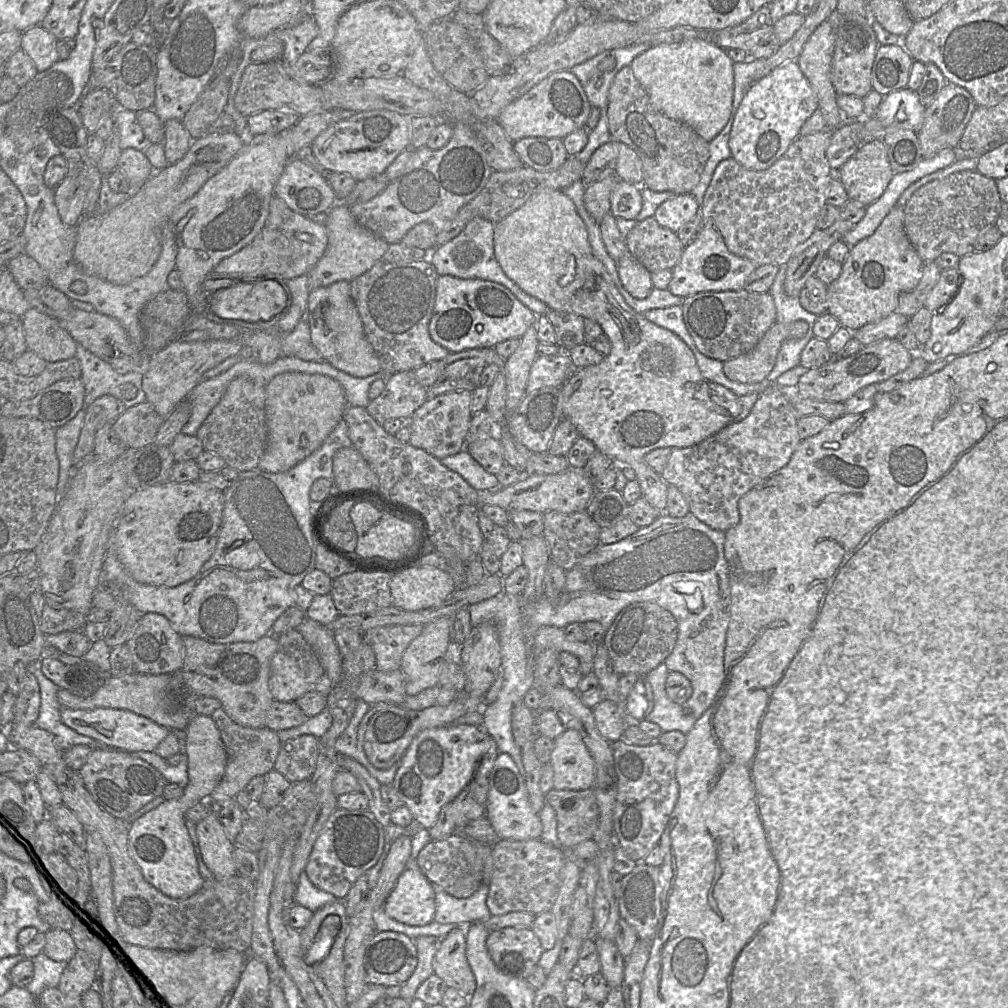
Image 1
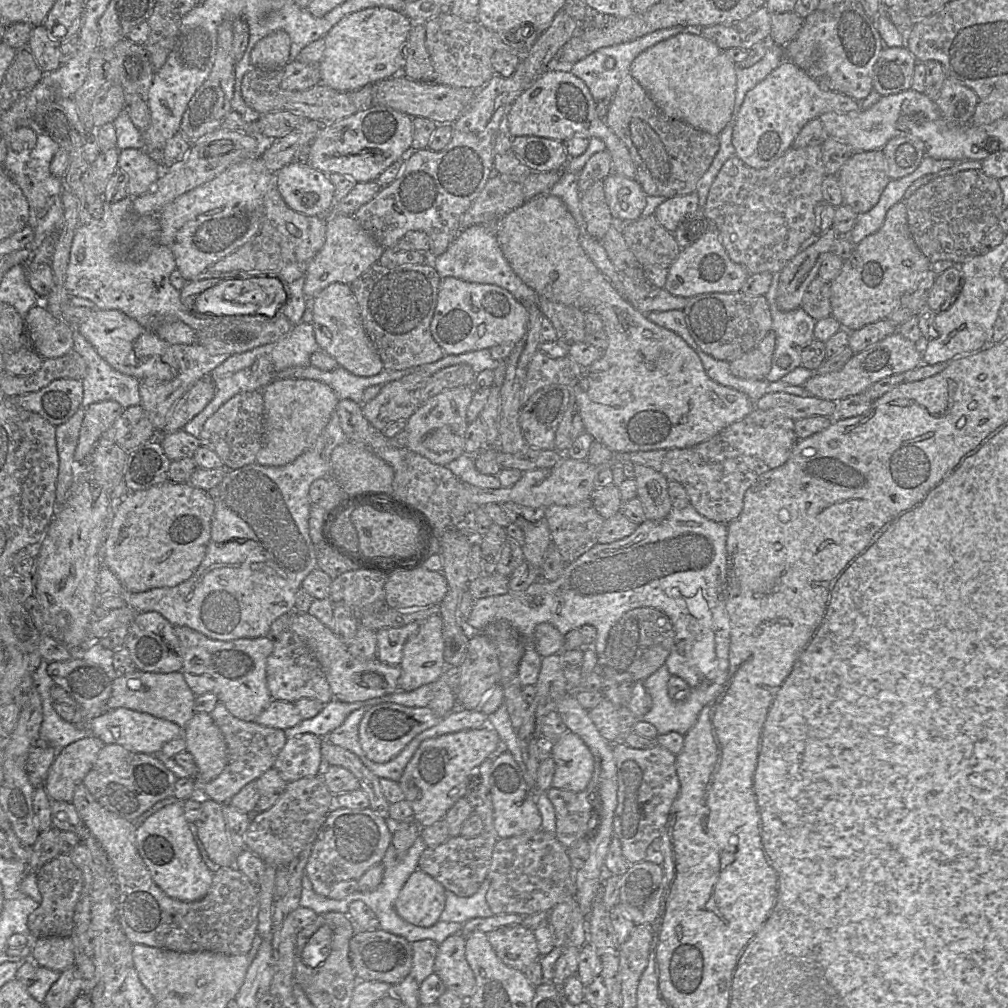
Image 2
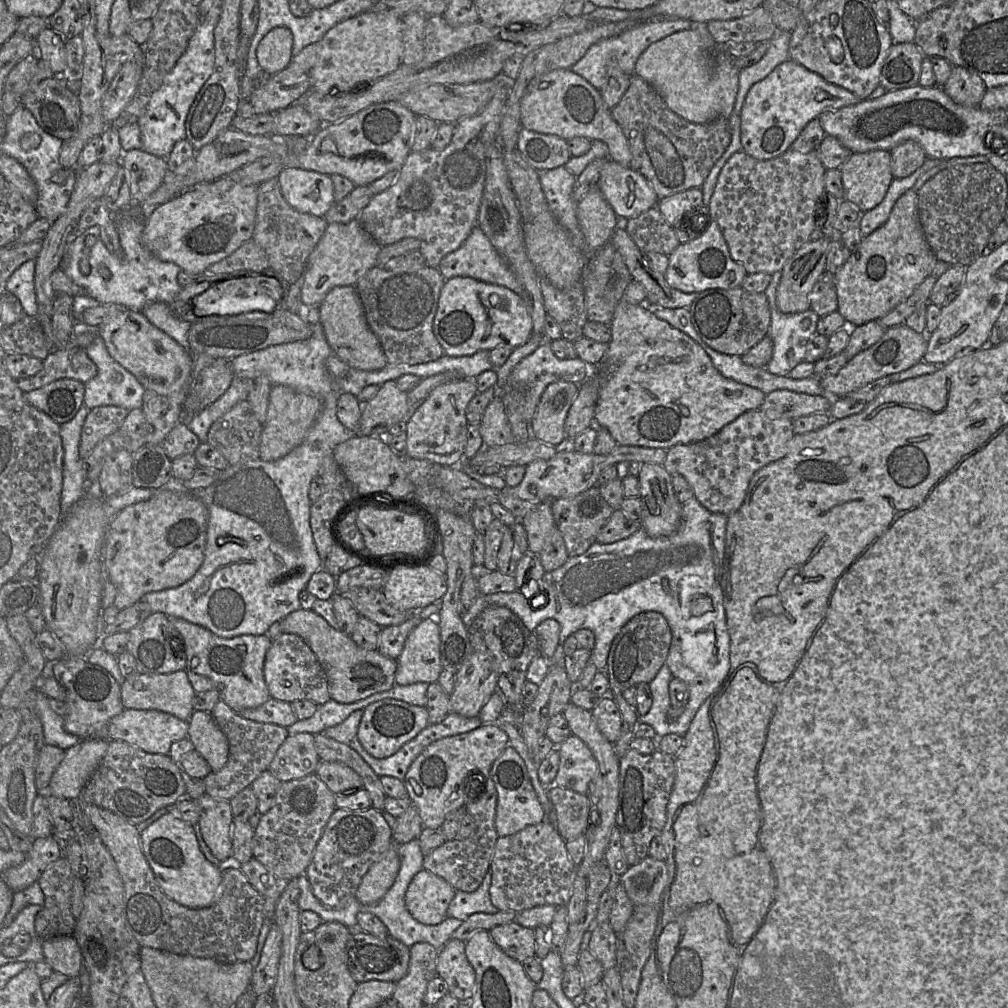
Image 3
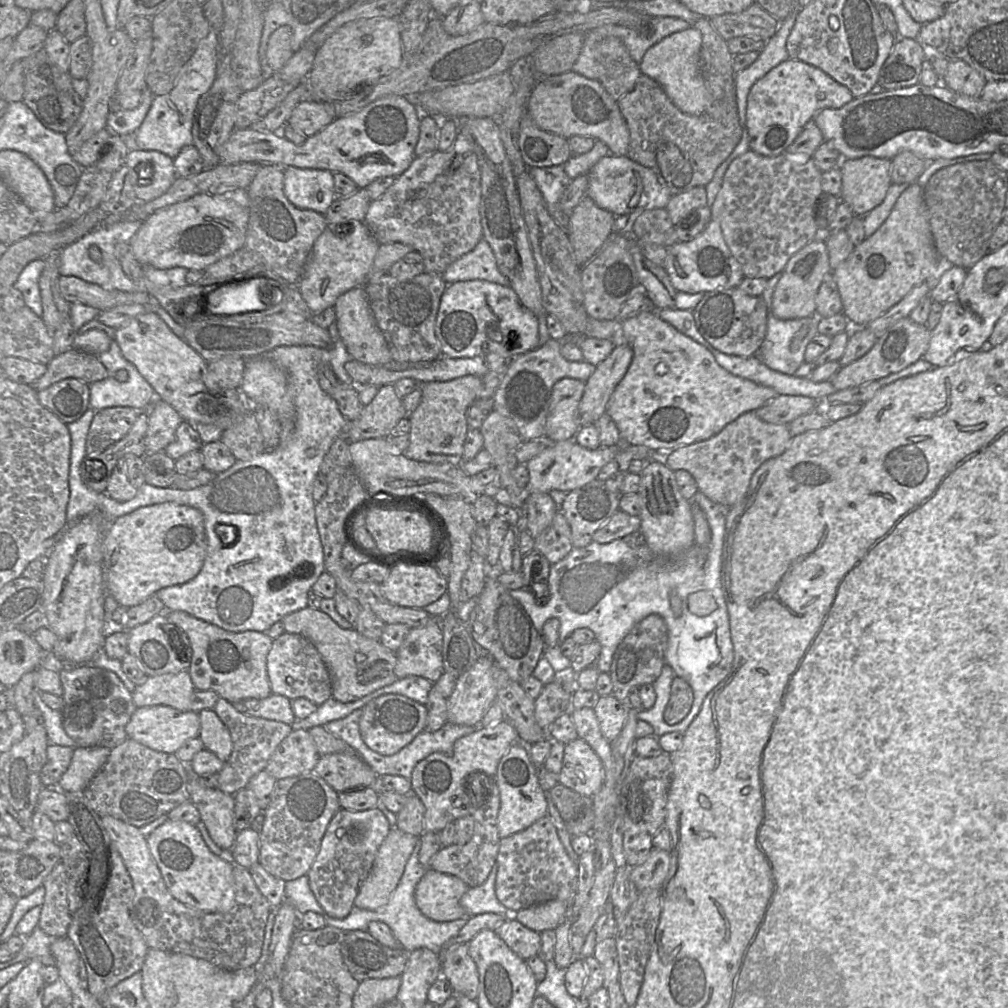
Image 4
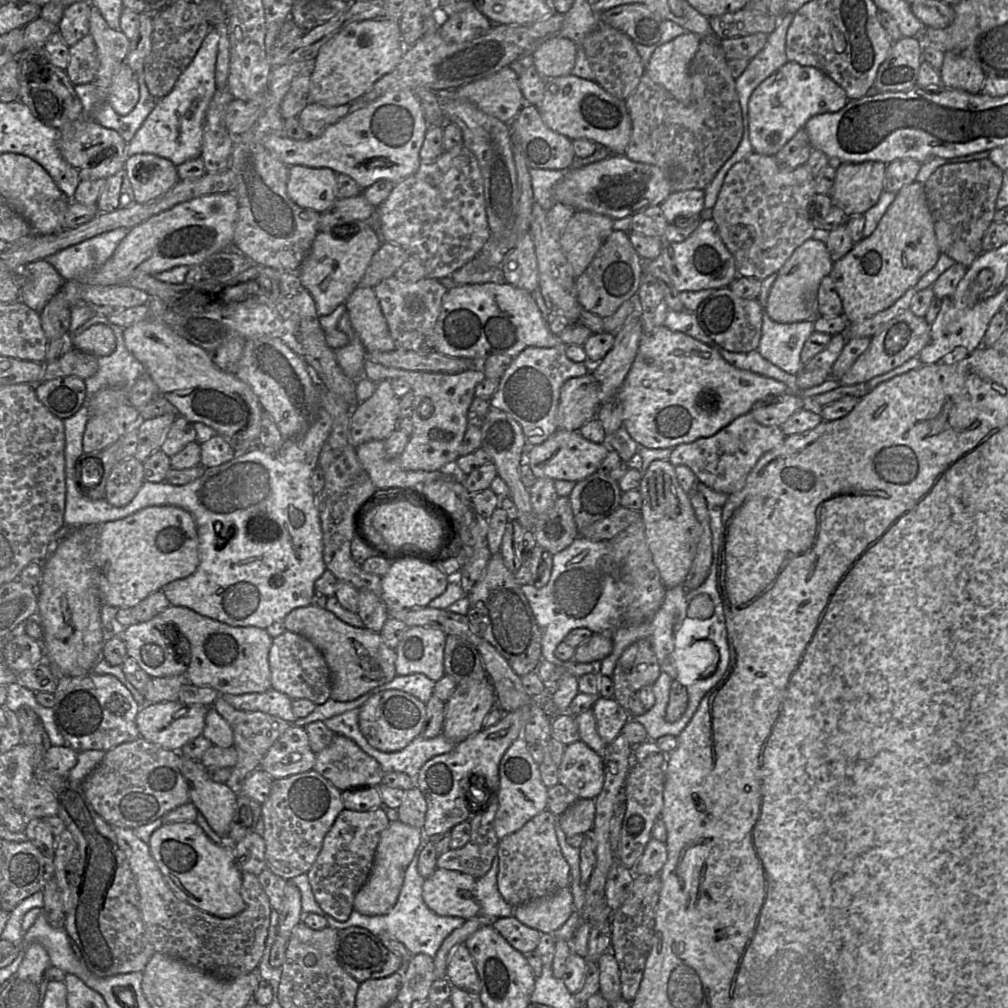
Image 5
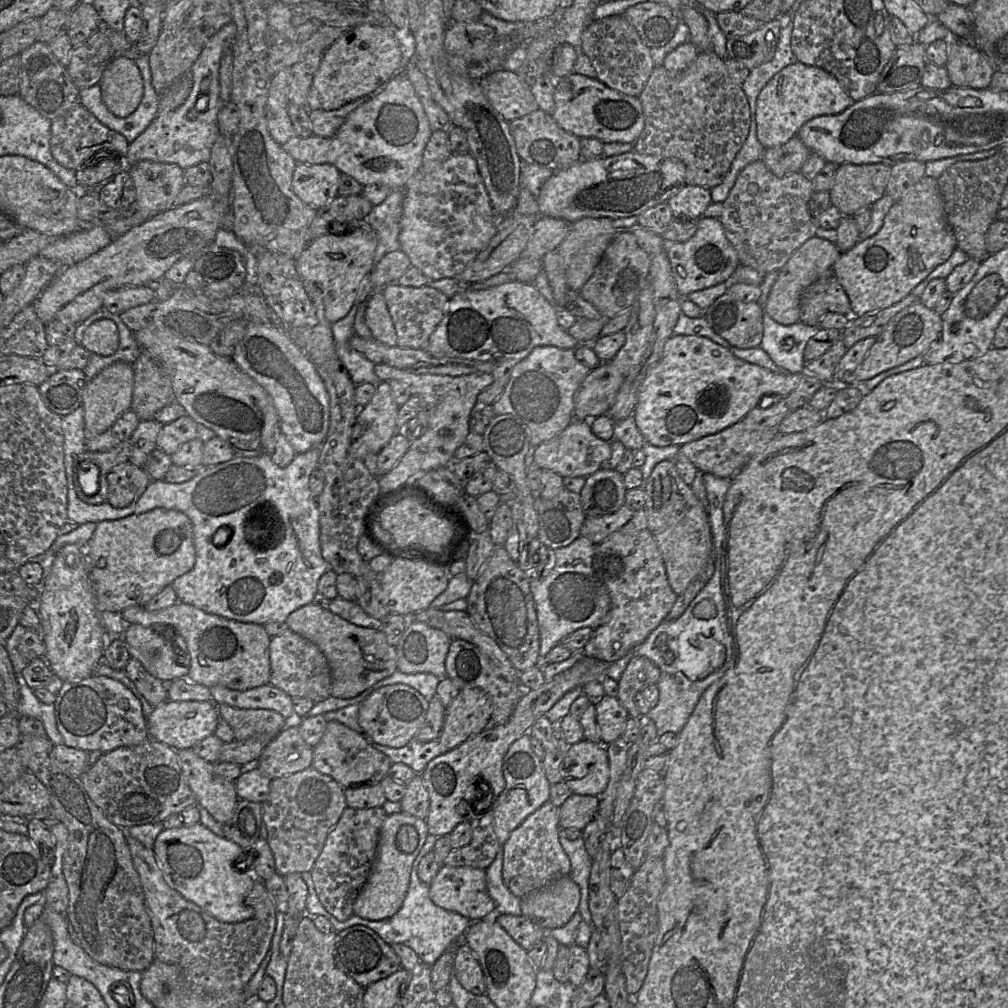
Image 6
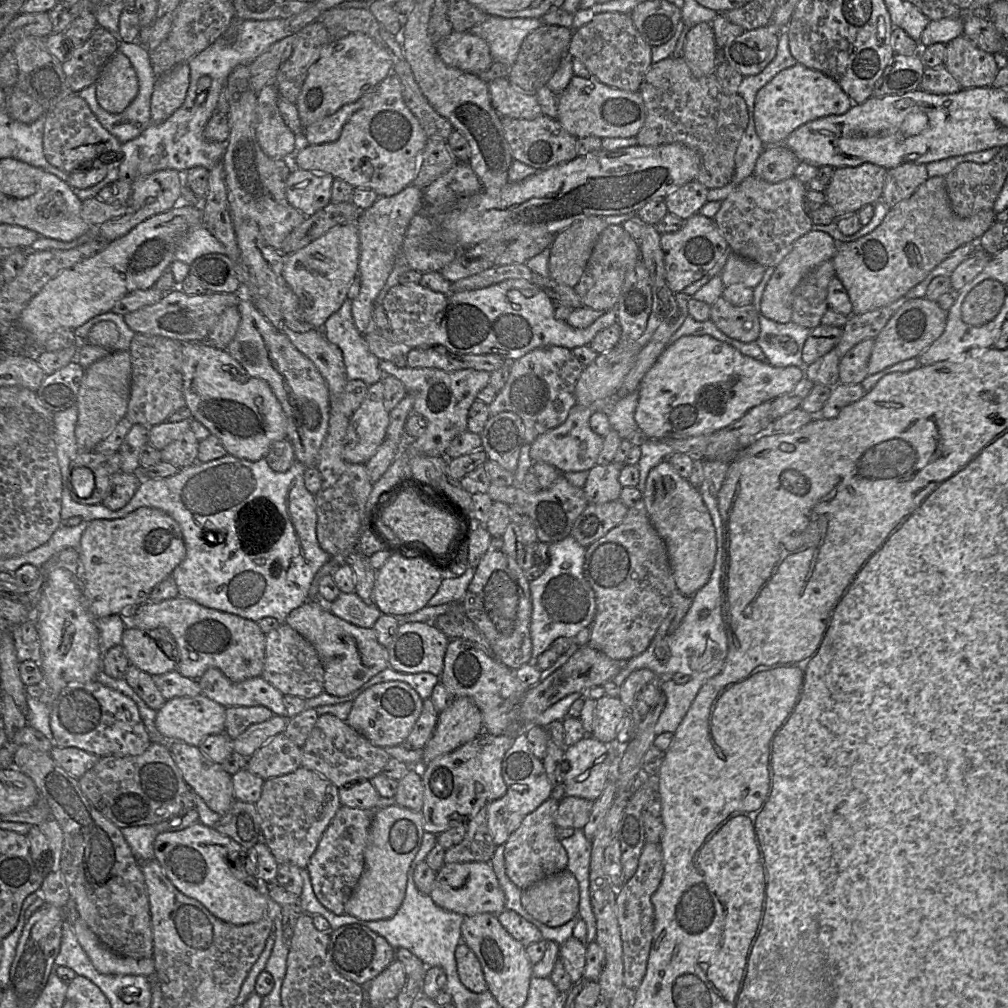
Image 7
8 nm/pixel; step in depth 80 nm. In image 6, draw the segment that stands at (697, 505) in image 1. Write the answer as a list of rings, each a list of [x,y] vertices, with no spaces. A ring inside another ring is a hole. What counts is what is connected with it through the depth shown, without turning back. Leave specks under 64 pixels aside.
[[[740,420],[714,434],[706,435],[681,445],[677,456],[689,460],[700,472],[710,473],[720,478],[732,479],[777,434],[777,429],[749,429],[744,424],[744,421]]]

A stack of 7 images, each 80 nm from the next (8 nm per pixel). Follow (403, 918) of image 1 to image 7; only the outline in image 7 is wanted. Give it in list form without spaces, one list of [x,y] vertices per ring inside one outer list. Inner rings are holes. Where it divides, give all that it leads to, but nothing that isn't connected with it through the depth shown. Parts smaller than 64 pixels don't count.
[[[490,862],[445,863],[437,872],[430,896],[440,908],[465,917],[481,913],[499,914],[505,909],[505,894]]]

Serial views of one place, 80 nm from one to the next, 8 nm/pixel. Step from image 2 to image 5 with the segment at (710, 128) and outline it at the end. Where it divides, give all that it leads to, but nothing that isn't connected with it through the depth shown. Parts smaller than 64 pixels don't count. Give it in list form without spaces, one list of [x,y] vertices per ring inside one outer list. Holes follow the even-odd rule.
[[[692,32],[679,35],[658,46],[645,66],[645,73],[684,105],[692,100],[689,65],[700,42],[701,38]]]

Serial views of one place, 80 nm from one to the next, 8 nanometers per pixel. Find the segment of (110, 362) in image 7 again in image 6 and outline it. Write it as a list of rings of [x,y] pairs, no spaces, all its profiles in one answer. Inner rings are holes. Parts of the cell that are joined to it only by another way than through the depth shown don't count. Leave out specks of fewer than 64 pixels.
[[[121,361],[105,367],[87,382],[82,397],[86,438],[105,432],[131,408],[133,384],[134,373],[131,364]]]

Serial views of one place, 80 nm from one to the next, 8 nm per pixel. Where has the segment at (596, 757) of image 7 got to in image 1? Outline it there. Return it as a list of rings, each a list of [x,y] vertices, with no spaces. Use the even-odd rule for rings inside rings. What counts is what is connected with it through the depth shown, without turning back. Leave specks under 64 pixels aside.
[[[566,729],[554,740],[550,764],[554,772],[554,790],[581,791],[591,788],[593,760],[575,730]]]

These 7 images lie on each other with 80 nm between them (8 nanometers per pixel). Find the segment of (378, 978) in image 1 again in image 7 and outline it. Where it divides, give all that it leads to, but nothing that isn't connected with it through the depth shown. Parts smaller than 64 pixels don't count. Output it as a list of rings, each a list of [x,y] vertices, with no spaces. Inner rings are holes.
[[[348,924],[330,933],[327,954],[338,973],[358,985],[364,985],[378,976],[396,959],[395,951],[386,939],[368,927]]]

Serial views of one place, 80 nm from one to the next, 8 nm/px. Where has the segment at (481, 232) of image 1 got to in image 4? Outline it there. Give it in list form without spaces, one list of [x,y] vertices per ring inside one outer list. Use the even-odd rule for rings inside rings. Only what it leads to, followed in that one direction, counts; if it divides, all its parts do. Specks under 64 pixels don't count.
[[[482,238],[468,253],[452,262],[442,274],[448,283],[470,280],[486,280],[503,286],[510,286],[509,279],[497,266],[493,250]]]

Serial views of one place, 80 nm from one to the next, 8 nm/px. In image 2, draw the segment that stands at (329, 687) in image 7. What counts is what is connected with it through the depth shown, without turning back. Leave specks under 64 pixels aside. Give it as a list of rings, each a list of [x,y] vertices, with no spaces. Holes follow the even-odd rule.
[[[293,611],[289,630],[296,633],[306,643],[319,661],[334,699],[345,703],[364,702],[399,690],[400,665],[388,665],[377,658],[364,660],[353,657],[347,645],[331,629],[308,612]]]

